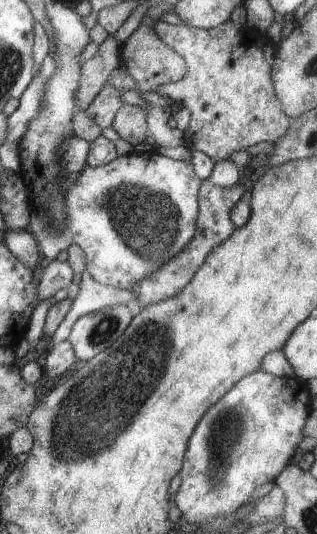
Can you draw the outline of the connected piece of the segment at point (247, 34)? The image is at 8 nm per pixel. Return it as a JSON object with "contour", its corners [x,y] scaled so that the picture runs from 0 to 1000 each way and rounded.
{"contour":[[[508,36],[486,41],[479,52],[530,88],[580,109],[590,122],[587,140],[571,150],[511,157],[489,172],[505,182],[539,185],[562,210],[587,213],[593,225],[577,251],[587,275],[599,283],[640,283],[678,303],[691,303],[716,300],[738,283],[776,281],[820,264],[871,270],[871,262],[905,247],[921,219],[890,206],[868,176],[855,133],[871,86],[842,64],[782,49],[779,43],[738,43],[729,36],[659,56],[599,51],[574,41],[530,45]]]}

